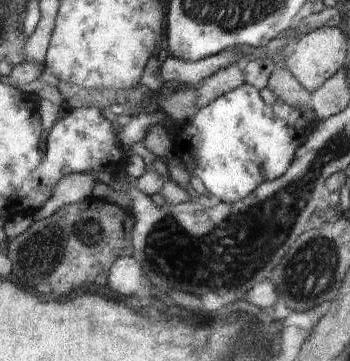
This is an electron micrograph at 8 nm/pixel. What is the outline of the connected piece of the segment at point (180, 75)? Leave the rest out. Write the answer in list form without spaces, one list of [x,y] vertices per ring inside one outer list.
[[[239,48],[223,50],[215,56],[207,56],[203,60],[184,61],[173,56],[161,62],[161,80],[163,82],[178,82],[179,87],[194,87],[201,84],[208,76],[215,74],[221,68],[238,62],[241,54]]]

